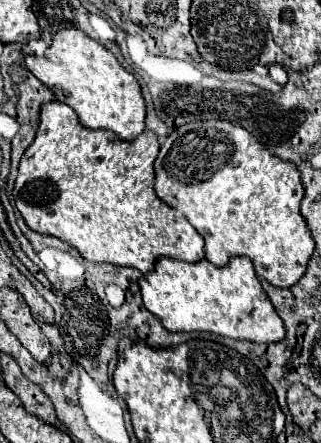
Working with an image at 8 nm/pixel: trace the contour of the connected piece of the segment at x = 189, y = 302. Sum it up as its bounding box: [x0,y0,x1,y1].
[139,257,285,343]

